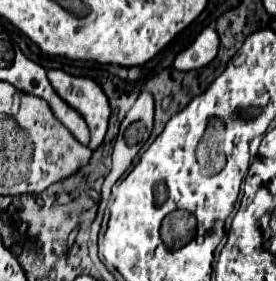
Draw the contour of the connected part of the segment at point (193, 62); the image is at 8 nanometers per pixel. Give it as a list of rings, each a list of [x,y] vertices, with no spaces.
[[[206,27],[190,47],[186,47],[184,51],[180,51],[176,55],[174,67],[178,71],[194,71],[194,69],[206,67],[216,57],[218,45],[220,45],[218,33],[210,27]]]

